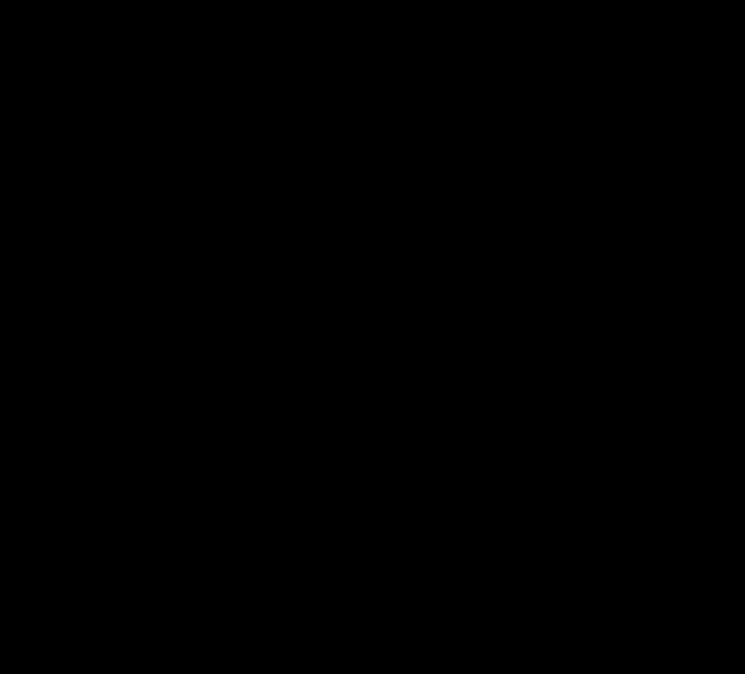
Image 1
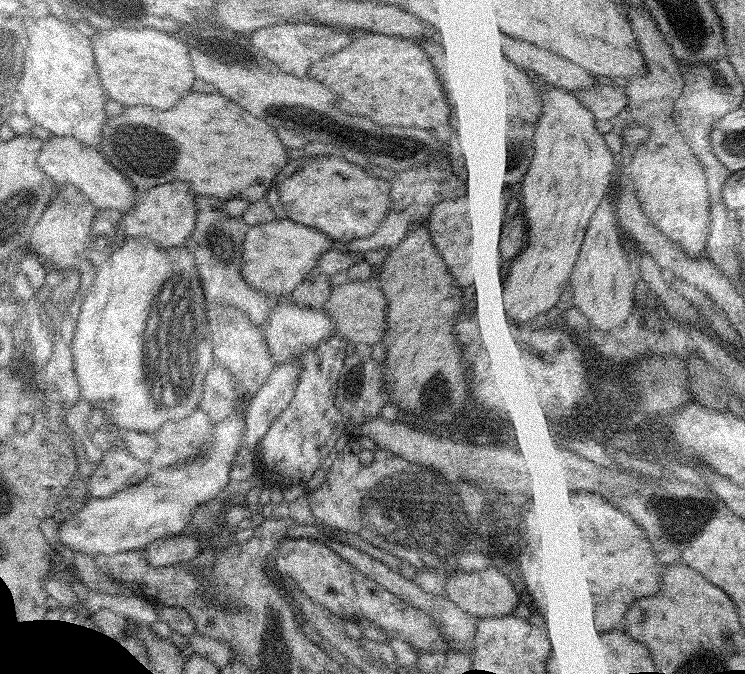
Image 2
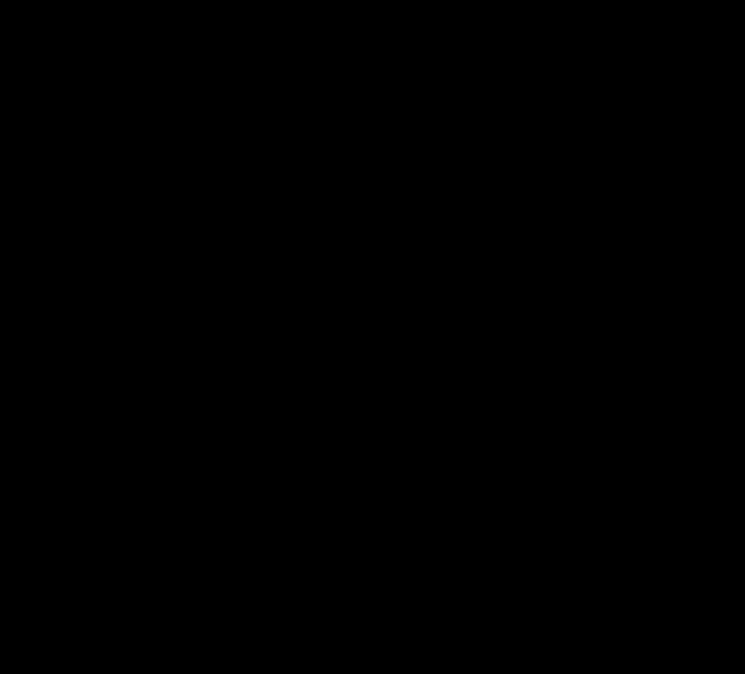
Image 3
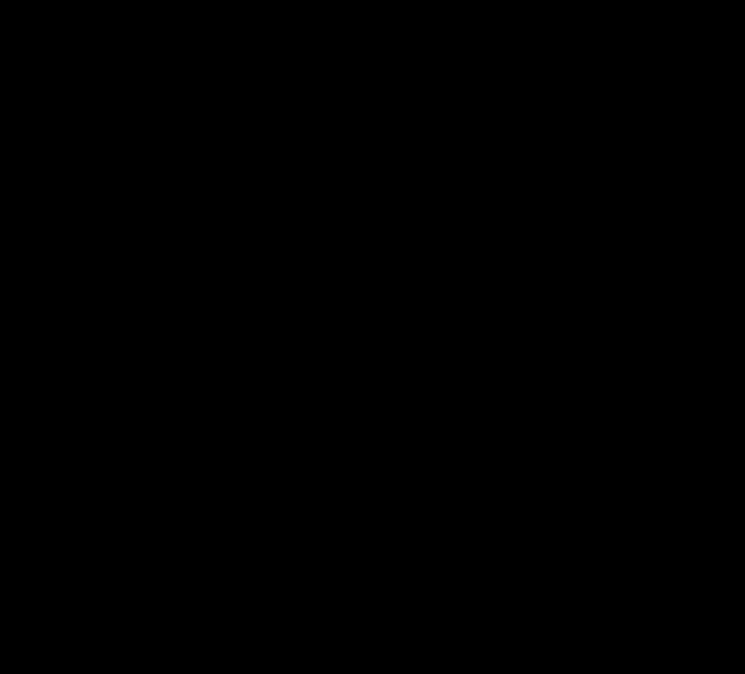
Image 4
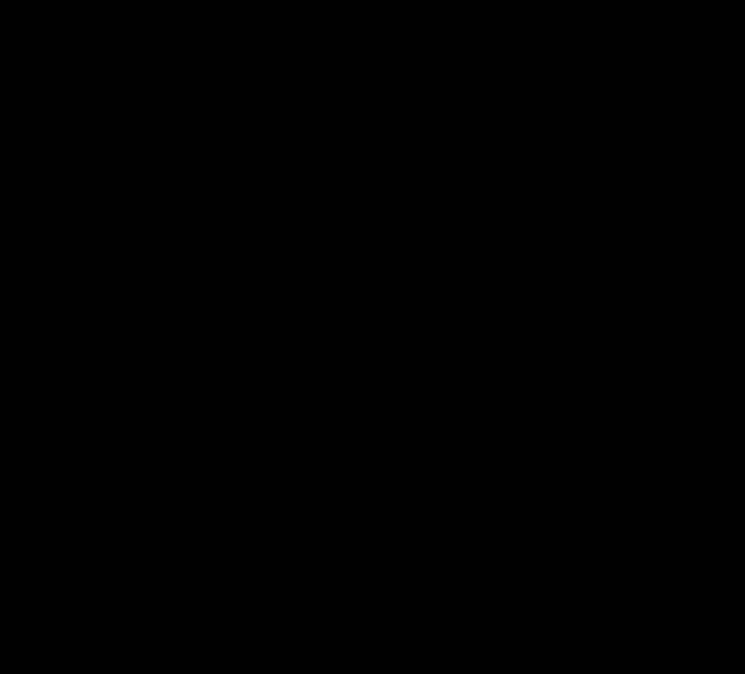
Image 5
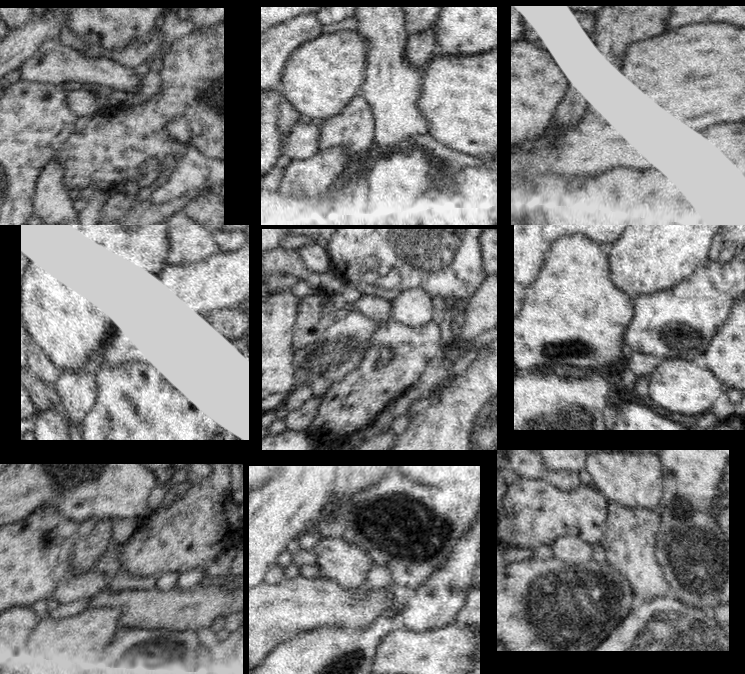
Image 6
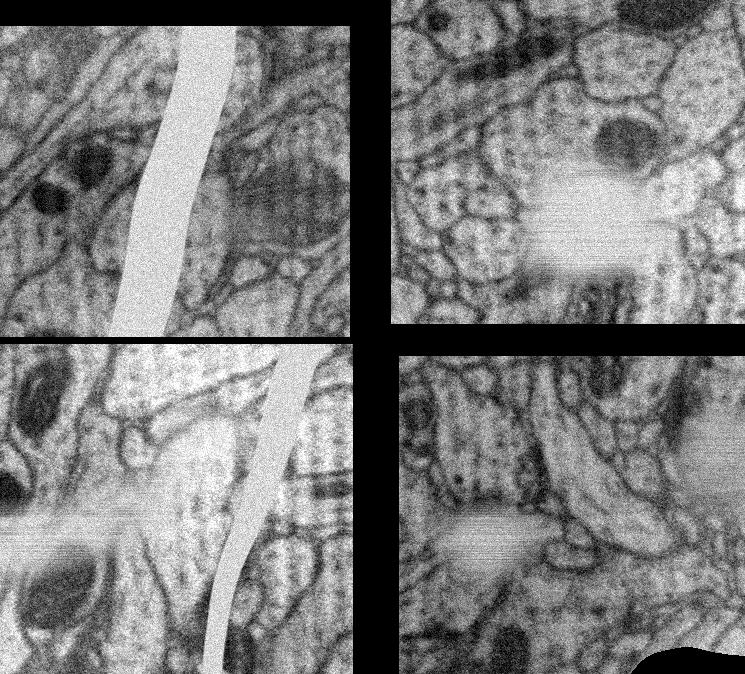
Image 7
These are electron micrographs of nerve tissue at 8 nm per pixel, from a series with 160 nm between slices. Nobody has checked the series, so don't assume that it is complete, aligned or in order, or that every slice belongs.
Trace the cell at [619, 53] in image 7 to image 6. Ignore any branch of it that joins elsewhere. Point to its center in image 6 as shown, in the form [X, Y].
[31, 560]

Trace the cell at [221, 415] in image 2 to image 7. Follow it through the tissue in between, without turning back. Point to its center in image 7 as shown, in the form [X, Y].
[569, 386]

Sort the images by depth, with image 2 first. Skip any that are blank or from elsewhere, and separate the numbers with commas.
2, 7, 6

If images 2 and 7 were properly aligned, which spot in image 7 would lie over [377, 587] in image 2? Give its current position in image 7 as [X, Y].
[409, 601]

